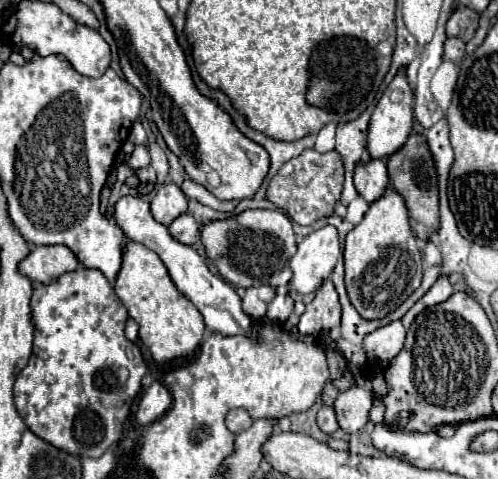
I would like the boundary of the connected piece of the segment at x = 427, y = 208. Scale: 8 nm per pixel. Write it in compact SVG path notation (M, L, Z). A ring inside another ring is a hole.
M411 134L407 144L397 150L393 156L387 158L387 168L389 168L389 178L391 178L391 188L395 188L409 210L411 218L411 230L417 238L429 240L433 232L439 230L439 188L437 188L437 170L435 170L435 160L429 152L427 138L423 134Z

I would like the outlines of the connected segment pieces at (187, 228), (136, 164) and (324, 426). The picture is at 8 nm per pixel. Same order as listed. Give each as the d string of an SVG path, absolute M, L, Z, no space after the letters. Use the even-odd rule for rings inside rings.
M181 214L179 218L175 218L171 224L169 224L169 234L181 242L181 244L197 244L197 238L199 238L199 224L195 222L195 218L191 214Z
M135 146L135 150L133 150L133 154L131 154L127 166L129 166L131 170L139 170L139 168L149 166L149 162L151 162L151 158L149 158L147 146Z
M323 406L323 408L319 410L319 414L317 414L317 424L319 424L321 432L333 434L333 432L339 428L337 418L335 418L335 410L333 410L331 406Z

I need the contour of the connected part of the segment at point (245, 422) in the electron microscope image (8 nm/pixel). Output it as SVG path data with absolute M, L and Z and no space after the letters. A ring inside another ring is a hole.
M235 408L235 410L231 410L231 412L227 414L227 428L229 428L231 432L235 432L235 434L247 430L247 428L251 426L251 422L253 422L253 420L251 420L251 416L247 414L245 408Z

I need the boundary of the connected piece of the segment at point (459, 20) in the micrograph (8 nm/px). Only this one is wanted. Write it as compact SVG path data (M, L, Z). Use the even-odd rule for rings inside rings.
M459 6L453 12L453 16L447 20L447 26L445 26L447 36L449 38L455 36L455 38L461 38L463 42L469 42L477 30L477 22L479 22L479 16L475 10Z

